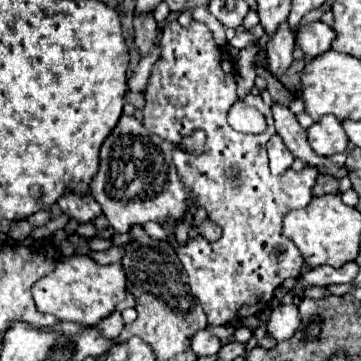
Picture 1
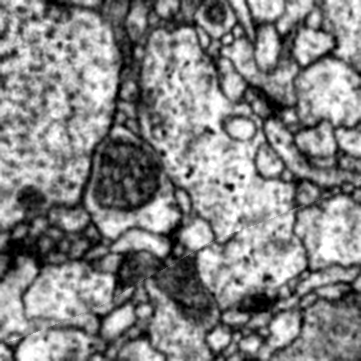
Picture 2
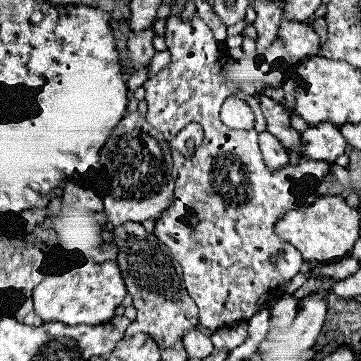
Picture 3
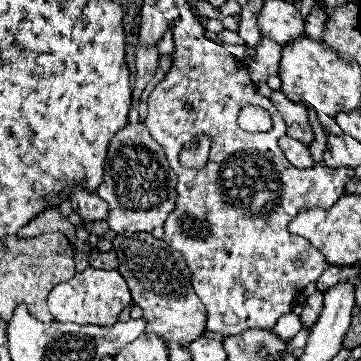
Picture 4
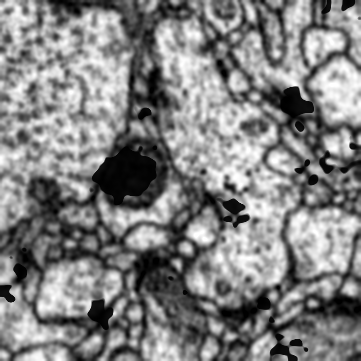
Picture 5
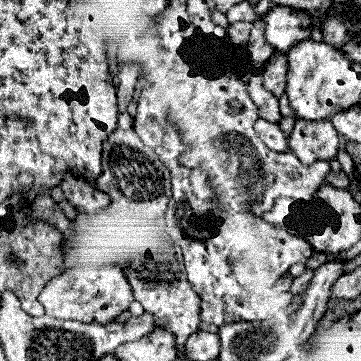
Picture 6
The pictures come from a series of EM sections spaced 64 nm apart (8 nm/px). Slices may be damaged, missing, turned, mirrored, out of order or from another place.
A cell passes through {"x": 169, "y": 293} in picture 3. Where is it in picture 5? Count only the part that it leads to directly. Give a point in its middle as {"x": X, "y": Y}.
{"x": 174, "y": 322}

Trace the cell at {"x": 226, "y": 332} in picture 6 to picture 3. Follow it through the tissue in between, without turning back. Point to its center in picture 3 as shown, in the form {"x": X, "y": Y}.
{"x": 229, "y": 337}

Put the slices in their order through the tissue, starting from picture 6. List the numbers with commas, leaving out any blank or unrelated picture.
6, 4, 3, 1, 2, 5

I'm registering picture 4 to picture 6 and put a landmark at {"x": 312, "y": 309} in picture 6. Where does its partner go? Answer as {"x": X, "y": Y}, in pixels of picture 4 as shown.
{"x": 331, "y": 326}

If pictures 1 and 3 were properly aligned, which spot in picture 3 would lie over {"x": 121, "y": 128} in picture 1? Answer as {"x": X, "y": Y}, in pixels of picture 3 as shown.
{"x": 127, "y": 128}

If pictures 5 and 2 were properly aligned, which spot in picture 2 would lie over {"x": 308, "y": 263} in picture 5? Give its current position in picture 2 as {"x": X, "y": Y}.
{"x": 320, "y": 258}

